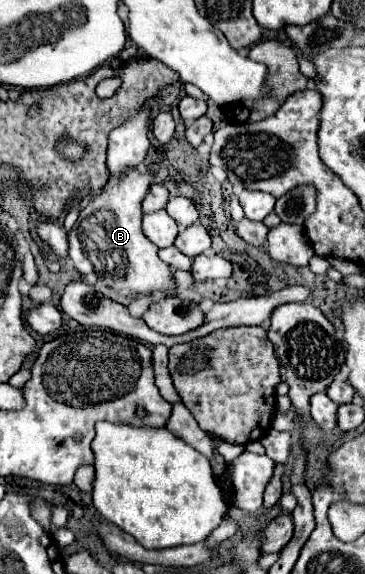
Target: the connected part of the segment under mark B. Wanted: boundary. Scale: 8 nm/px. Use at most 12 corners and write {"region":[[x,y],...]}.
{"region":[[147,168],[111,176],[69,234],[69,258],[115,290],[173,288],[143,234]]}

